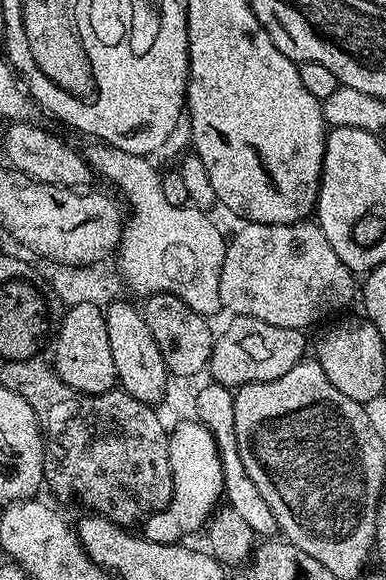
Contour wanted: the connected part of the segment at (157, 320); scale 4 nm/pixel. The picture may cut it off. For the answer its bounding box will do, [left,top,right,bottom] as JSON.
[143,293,215,379]

